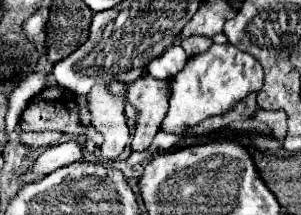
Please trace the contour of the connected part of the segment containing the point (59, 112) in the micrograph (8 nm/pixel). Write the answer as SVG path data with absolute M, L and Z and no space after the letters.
M48 86L44 92L36 94L26 106L20 128L24 132L44 132L58 130L64 134L84 134L94 138L94 128L84 128L80 122L76 94L62 86Z

